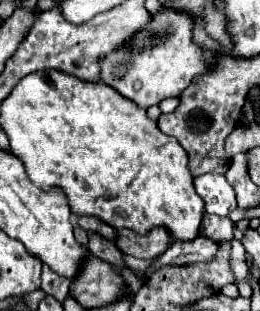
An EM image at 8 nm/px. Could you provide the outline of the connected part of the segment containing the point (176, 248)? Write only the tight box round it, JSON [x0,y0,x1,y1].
[146,236,218,276]

